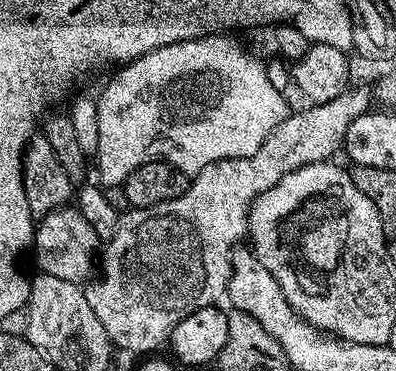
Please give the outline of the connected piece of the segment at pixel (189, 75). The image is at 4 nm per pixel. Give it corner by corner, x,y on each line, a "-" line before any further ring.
215,34
202,36
199,40
181,40
175,44
160,46
156,50
130,61
129,64
121,65
115,71
118,73
107,82
102,96
97,97
100,146
96,153
96,159
98,159
98,176
102,179
103,185
125,185
128,174
132,174
132,170
136,170
153,160
170,164
177,172
183,172
186,177
193,178
197,176
200,170
204,170
204,166
208,166
212,162
227,160
228,158
248,158
252,154
256,154
256,150
260,150
260,146
264,146
264,138
268,138
268,134
272,134
272,130
276,130
276,126
280,126
280,122
284,122
284,118
288,115
288,107
286,108
284,98
286,96
282,90
276,89
269,82
266,64
262,60
261,62
258,61
252,53
245,52
236,41
230,39
234,38
226,34

